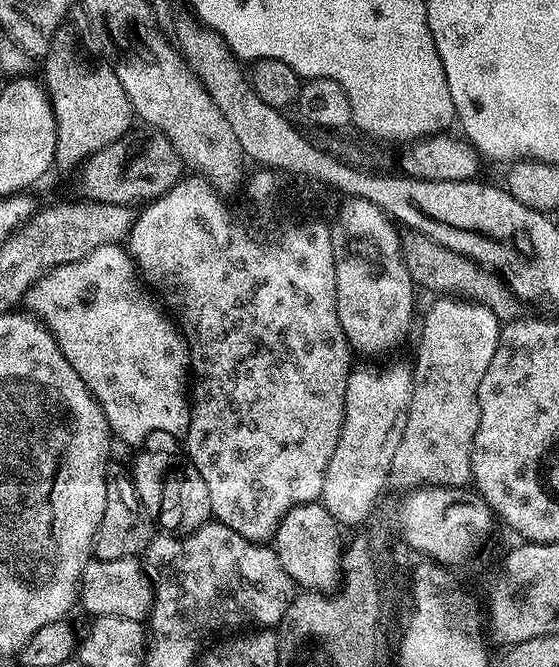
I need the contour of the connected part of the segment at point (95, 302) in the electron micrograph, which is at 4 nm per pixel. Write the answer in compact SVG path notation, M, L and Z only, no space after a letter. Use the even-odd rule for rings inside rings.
M107 244L86 254L86 258L78 258L78 262L51 268L28 288L23 303L28 304L27 311L58 342L66 362L74 366L74 374L86 382L90 394L100 403L113 437L137 446L155 432L180 437L187 433L190 422L188 343L184 340L183 332L169 319L165 309L142 283L127 247Z

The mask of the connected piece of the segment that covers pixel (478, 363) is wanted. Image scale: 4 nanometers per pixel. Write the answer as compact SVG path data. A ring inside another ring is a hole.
M436 298L424 316L424 325L420 328L420 345L416 348L416 364L412 368L412 397L410 410L406 418L406 430L402 430L402 442L398 442L398 451L394 453L392 463L393 485L415 490L425 486L442 488L463 488L472 478L472 443L478 430L480 407L478 406L478 386L494 350L502 321L492 311L481 304L459 298Z

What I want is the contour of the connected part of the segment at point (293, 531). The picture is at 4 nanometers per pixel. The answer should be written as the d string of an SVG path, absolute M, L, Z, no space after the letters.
M323 503L299 504L294 506L282 518L274 537L274 547L282 570L301 589L309 592L331 594L339 589L342 583L340 563L344 557L345 545L340 544L341 525L324 509Z

